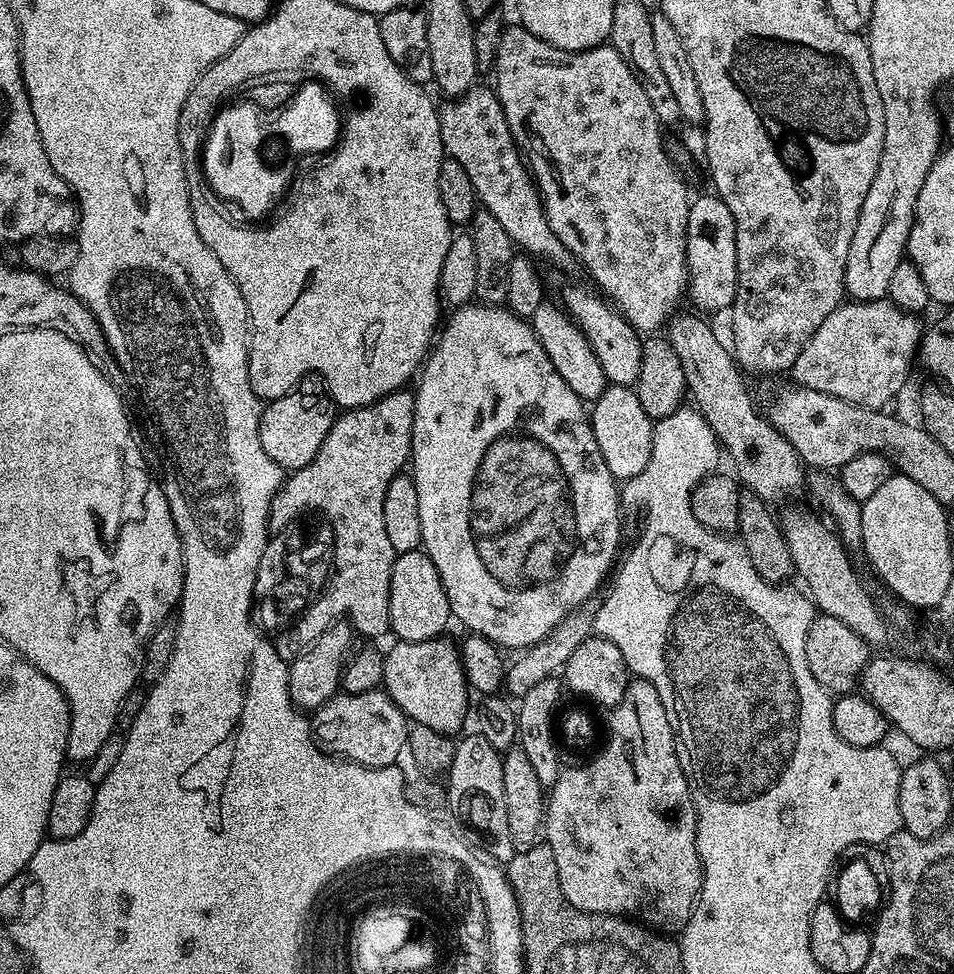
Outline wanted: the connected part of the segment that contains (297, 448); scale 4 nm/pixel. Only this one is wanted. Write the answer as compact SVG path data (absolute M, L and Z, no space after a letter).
M293 390L279 396L277 400L267 401L260 414L260 437L262 450L278 462L285 470L295 470L306 466L318 454L318 446L330 434L330 426L336 421L338 409L331 396L320 392L300 392Z

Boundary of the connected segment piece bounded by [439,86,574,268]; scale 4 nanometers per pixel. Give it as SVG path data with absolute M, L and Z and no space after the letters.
M473 86L469 92L449 99L448 105L439 109L444 151L451 159L462 162L462 170L470 174L470 182L474 186L477 201L482 205L483 211L494 214L494 218L502 222L502 227L506 229L506 234L510 234L513 245L517 249L536 258L542 256L560 268L568 268L574 264L574 257L554 234L554 230L550 230L548 219L544 217L544 205L540 203L540 194L536 191L536 181L533 180L532 173L528 171L528 165L521 150L510 134L510 126L506 122L504 112L500 109L500 100L491 87L480 87Z

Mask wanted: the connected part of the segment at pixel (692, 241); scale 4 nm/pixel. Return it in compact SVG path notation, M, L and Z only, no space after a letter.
M715 194L700 196L688 206L688 237L686 238L688 263L687 295L697 304L699 311L720 312L731 309L736 296L736 227L730 206Z

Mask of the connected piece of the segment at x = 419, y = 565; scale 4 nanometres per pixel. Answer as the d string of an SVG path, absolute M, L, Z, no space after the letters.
M423 550L401 552L390 574L390 632L397 641L426 642L435 640L450 621L446 590L434 562Z

